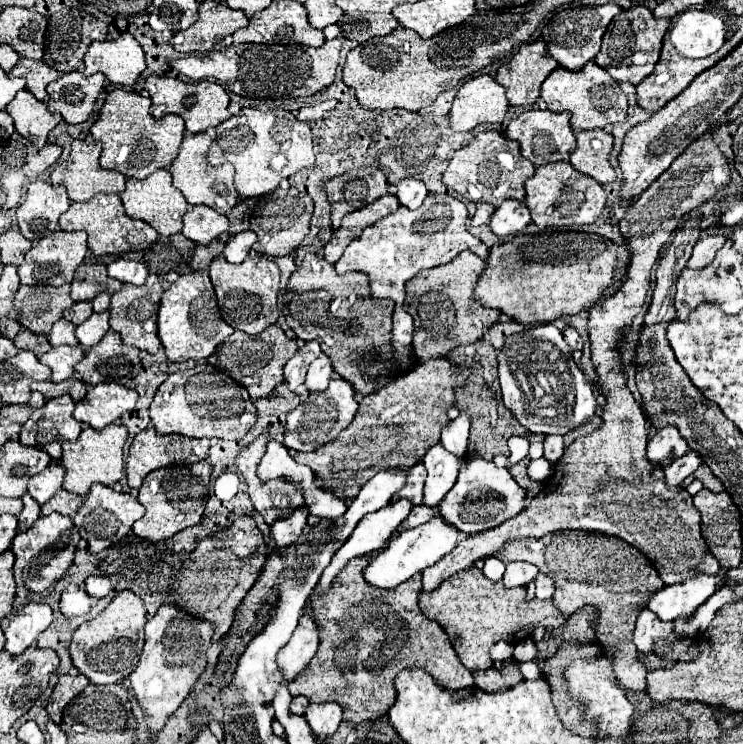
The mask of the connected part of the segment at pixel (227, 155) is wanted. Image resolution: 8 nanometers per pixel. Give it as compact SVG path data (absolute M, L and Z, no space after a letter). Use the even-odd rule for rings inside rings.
M244 108L236 116L216 126L216 138L208 150L208 162L212 166L230 162L236 168L234 184L236 184L236 192L240 194L238 196L240 200L268 194L280 184L280 180L314 164L310 124L300 122L292 112L278 110L278 108L270 112ZM274 154L284 154L288 158L288 164L284 166L286 170L270 168L270 158Z

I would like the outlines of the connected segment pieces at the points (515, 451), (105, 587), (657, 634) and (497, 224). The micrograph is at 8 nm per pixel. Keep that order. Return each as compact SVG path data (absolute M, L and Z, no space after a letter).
M510 438L508 440L508 448L510 448L510 456L508 456L508 464L506 464L506 468L512 468L514 464L518 464L526 454L528 454L528 446L530 446L530 442L526 440L526 438Z
M90 576L86 578L86 588L84 588L90 596L94 598L104 598L108 596L108 592L112 590L110 586L110 580L108 578L102 578L102 576Z
M642 610L638 620L636 620L636 630L634 630L634 644L640 654L652 652L652 642L656 638L666 638L674 636L672 634L672 622L662 622L658 620L656 614L650 614L650 610Z
M504 200L496 212L492 214L492 222L490 222L490 228L496 236L500 238L506 238L510 234L516 234L520 232L522 228L526 228L530 224L530 212L526 208L524 202L518 202L518 200Z

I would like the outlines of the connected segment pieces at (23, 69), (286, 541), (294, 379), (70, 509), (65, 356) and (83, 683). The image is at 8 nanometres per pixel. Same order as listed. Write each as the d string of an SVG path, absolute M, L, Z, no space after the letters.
M20 58L10 74L26 78L26 90L32 92L42 102L48 102L48 94L46 94L48 82L52 82L52 80L56 80L60 76L48 64L38 62L38 60L28 60L28 58Z
M298 508L290 518L276 520L270 528L270 542L274 546L290 546L296 542L296 538L302 534L302 528L306 526L308 508Z
M306 342L284 366L284 380L288 382L290 390L296 390L300 384L304 384L304 376L306 370L310 366L312 360L316 360L320 356L320 346L318 342Z
M58 490L46 504L42 504L42 514L48 516L50 512L60 512L60 514L72 518L80 506L82 506L82 498L78 494Z
M56 346L44 356L40 356L40 362L50 368L52 376L50 382L62 382L70 376L74 376L74 364L84 356L84 348L78 346Z
M66 674L66 676L60 676L60 680L58 680L54 692L52 692L52 698L50 698L48 706L46 706L48 716L50 716L56 724L60 724L60 722L62 722L62 710L66 708L66 704L68 704L74 696L78 696L88 684L90 684L90 680L88 680L84 674L76 674L76 676Z

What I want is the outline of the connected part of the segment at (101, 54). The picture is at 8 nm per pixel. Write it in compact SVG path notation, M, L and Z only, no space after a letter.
M122 34L112 42L94 42L84 56L84 74L102 72L112 84L130 88L146 70L144 52L132 34Z

